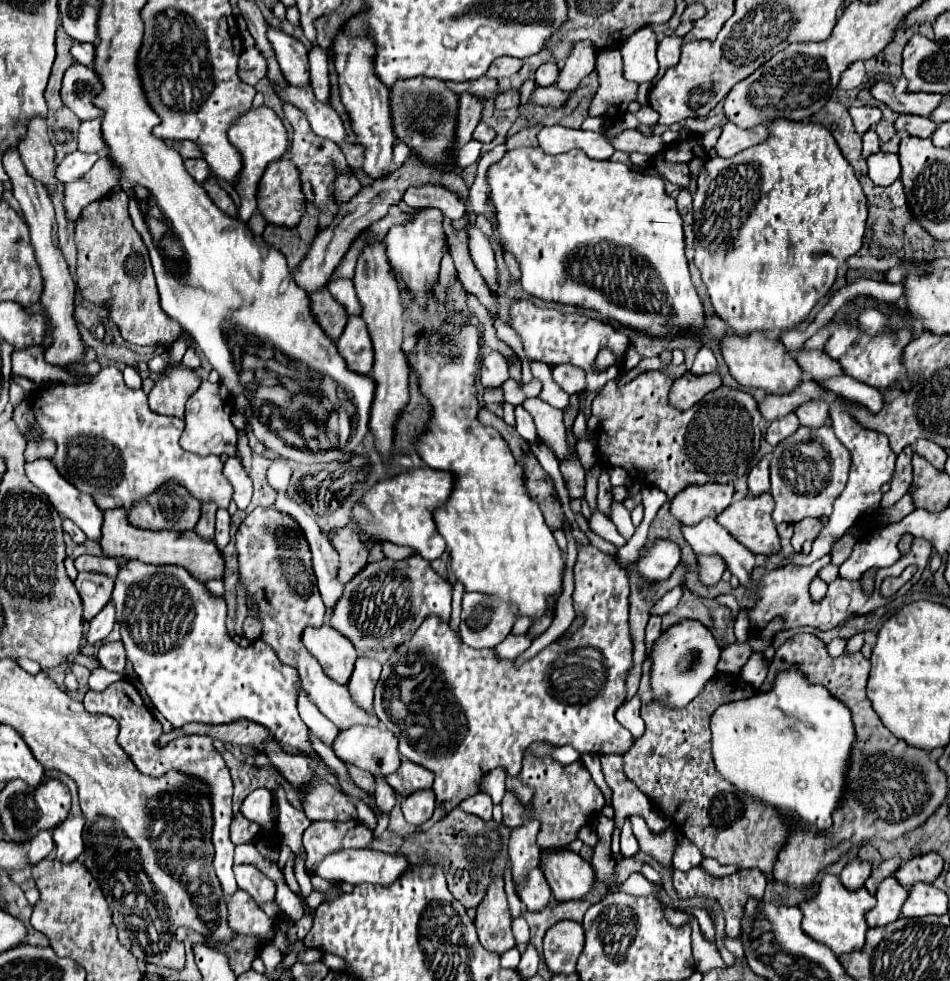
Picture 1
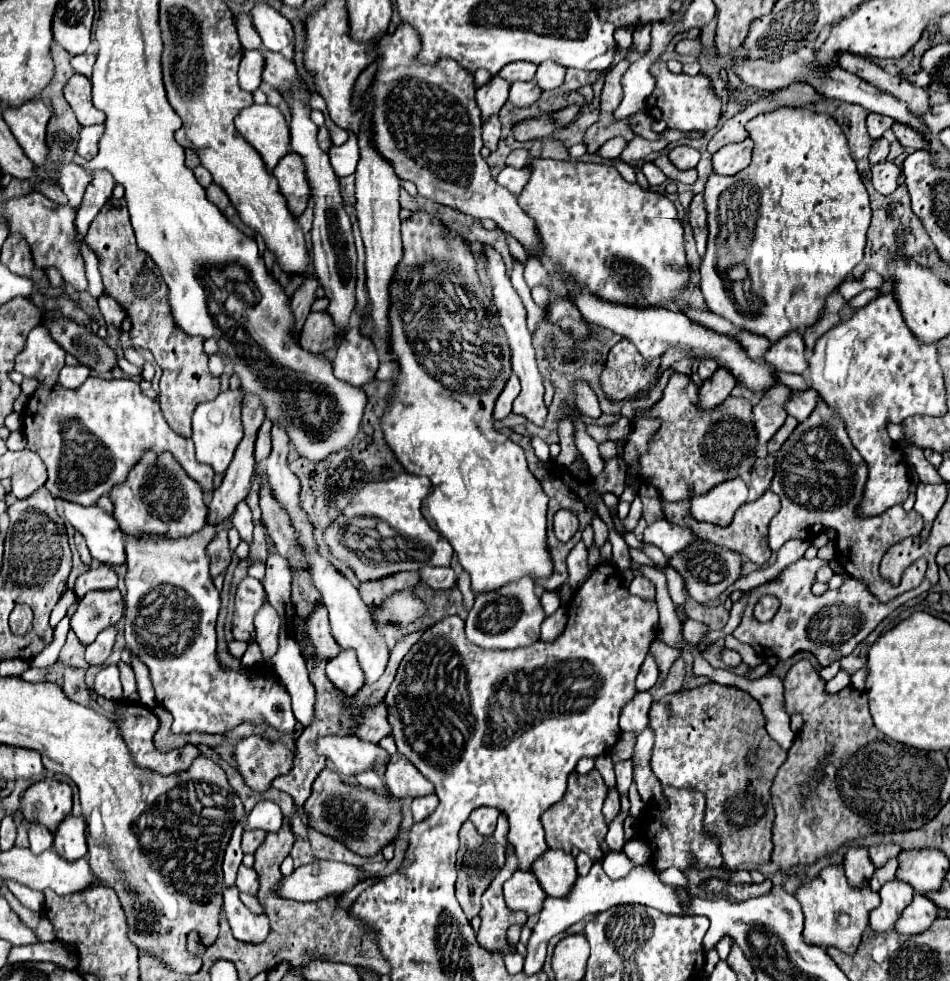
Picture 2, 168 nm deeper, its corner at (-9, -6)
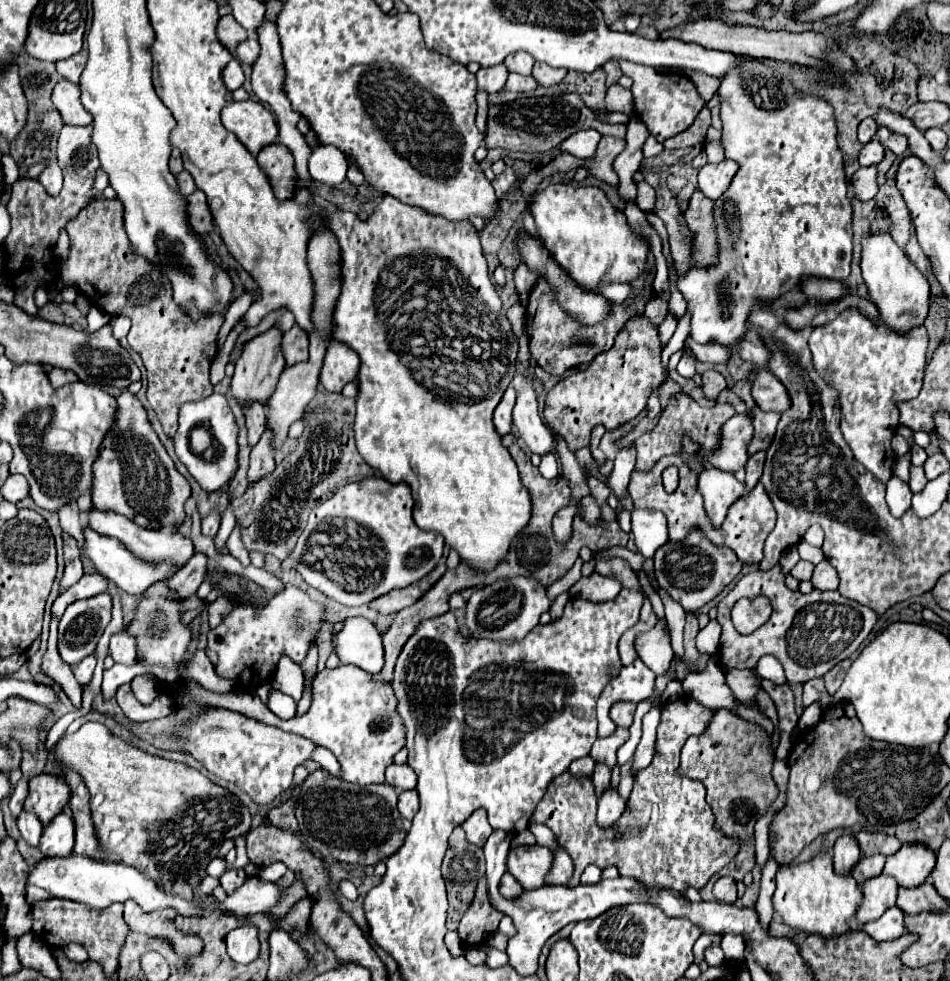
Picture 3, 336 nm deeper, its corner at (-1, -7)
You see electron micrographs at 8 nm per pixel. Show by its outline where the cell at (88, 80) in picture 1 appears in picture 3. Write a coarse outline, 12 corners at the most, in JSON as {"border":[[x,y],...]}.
{"border":[[60,81],[52,101],[68,125],[90,125],[80,87]]}

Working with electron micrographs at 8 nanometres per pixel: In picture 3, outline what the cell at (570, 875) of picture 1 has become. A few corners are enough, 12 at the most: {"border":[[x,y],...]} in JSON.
{"border":[[512,847],[508,873],[524,889],[542,887],[548,847]]}

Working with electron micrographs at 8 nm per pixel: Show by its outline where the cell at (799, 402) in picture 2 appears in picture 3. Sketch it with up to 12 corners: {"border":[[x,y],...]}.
{"border":[[758,369],[752,397],[764,411],[790,409],[786,389],[768,369]]}

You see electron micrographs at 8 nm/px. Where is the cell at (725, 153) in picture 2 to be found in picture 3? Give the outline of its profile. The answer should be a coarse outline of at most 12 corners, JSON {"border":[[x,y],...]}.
{"border":[[734,161],[704,165],[698,189],[712,201],[722,197],[736,175]]}

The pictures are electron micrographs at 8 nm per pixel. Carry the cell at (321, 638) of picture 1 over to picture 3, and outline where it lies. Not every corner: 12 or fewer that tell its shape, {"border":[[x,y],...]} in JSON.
{"border":[[354,665],[314,679],[306,715],[282,721],[254,693],[185,685],[208,705],[302,735],[340,779],[384,783],[404,747],[398,699]]}

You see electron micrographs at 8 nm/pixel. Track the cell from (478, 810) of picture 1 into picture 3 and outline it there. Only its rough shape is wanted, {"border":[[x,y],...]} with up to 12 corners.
{"border":[[484,809],[462,823],[472,845],[484,847],[492,833]]}

